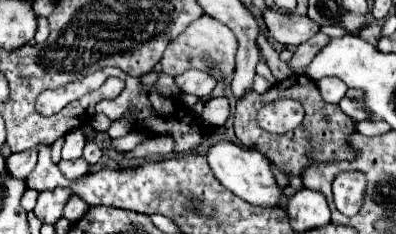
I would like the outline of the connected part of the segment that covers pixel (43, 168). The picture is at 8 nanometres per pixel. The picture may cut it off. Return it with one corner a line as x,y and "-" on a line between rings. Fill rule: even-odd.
40,157
40,161
38,161
38,167
26,177
26,187
28,187
28,189
34,189
34,191
54,189
54,187
58,187
58,185
60,185
60,187
66,187
66,185
70,185
70,183
72,183
72,181
68,181
54,163
44,161
42,157

